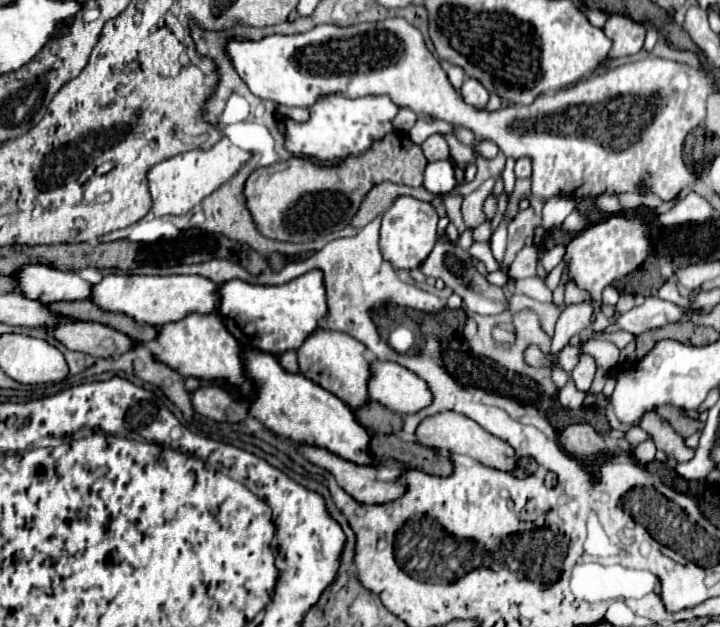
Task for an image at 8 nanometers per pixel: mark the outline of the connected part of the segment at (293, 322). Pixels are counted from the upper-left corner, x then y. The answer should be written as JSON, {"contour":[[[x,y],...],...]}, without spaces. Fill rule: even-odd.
{"contour":[[[312,270],[282,286],[254,286],[244,280],[226,282],[220,288],[220,312],[230,334],[250,350],[280,356],[286,350],[298,350],[328,316],[326,290],[320,270]]]}

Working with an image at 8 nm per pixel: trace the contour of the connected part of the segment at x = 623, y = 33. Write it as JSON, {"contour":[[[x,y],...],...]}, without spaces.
{"contour":[[[612,14],[604,24],[604,32],[612,38],[610,58],[622,58],[638,54],[646,38],[646,22],[634,22],[630,16]]]}

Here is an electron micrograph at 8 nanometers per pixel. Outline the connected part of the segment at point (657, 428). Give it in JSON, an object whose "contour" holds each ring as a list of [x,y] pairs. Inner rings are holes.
{"contour":[[[656,412],[644,414],[644,418],[640,422],[640,428],[644,428],[652,436],[656,448],[660,448],[666,454],[674,456],[678,462],[684,462],[684,460],[692,458],[694,450],[686,448],[684,446],[684,438],[680,438],[664,420],[660,420]]]}

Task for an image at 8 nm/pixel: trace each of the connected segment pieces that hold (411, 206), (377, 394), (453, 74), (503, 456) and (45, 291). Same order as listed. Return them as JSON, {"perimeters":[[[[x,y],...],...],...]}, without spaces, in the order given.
{"perimeters":[[[[398,196],[382,216],[380,248],[384,258],[396,270],[418,268],[430,254],[432,246],[436,244],[436,238],[438,238],[438,214],[430,202],[422,202],[414,196]]],[[[372,362],[372,382],[368,384],[370,398],[386,408],[408,416],[432,404],[432,390],[412,370],[396,362]]],[[[442,62],[442,66],[444,66],[444,70],[446,70],[446,74],[448,74],[450,82],[452,82],[452,86],[460,88],[460,86],[462,86],[462,82],[464,82],[464,70],[462,70],[460,66],[446,64],[446,62]]],[[[442,412],[432,418],[426,418],[418,426],[416,436],[418,436],[420,444],[436,450],[440,456],[448,457],[452,464],[454,461],[465,467],[484,464],[484,466],[490,466],[490,468],[496,468],[502,472],[512,472],[518,466],[518,456],[508,442],[496,438],[494,434],[486,432],[480,424],[476,424],[474,420],[470,420],[458,412]]],[[[24,266],[14,274],[18,282],[18,290],[28,296],[42,300],[46,304],[52,302],[74,302],[74,300],[90,300],[92,286],[78,272],[62,272],[50,266]]]]}

